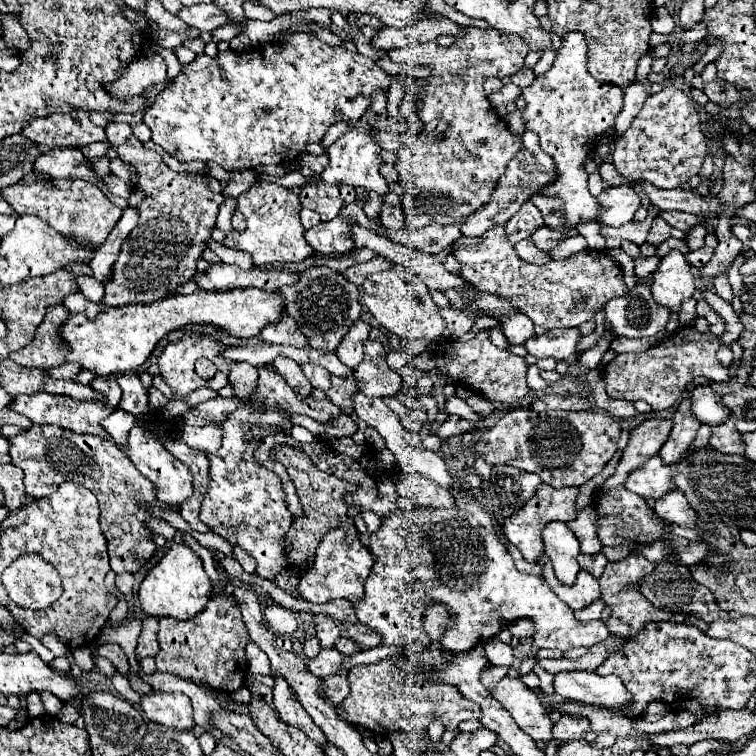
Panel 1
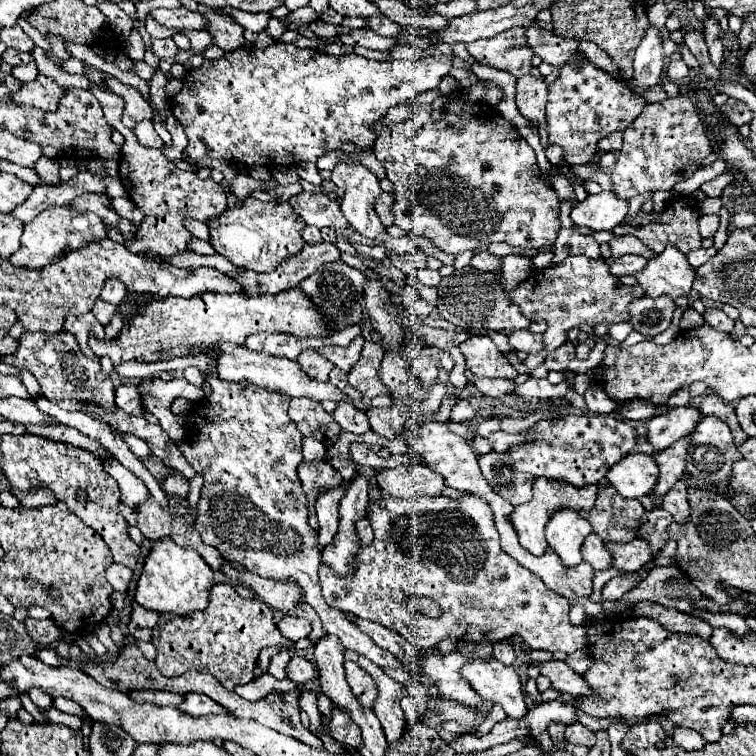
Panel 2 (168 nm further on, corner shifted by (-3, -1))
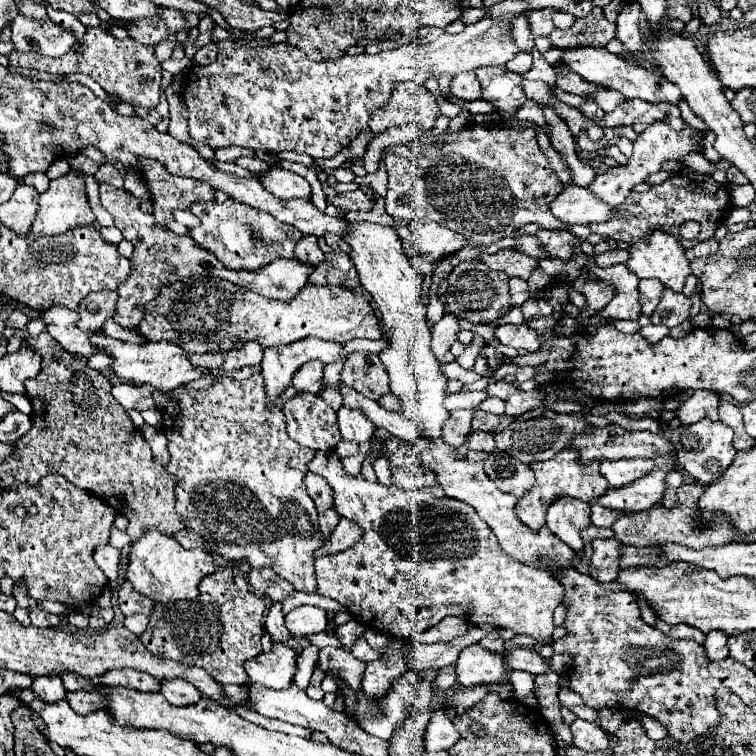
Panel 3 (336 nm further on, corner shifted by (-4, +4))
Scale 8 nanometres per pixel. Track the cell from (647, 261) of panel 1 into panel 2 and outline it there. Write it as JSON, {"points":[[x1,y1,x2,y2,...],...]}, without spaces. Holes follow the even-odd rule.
{"points":[[627,254,627,256,621,256,619,260,615,260,615,262,611,264,609,272,611,272,613,276,617,276,617,278,621,278,621,276,635,276,645,264,647,264,645,258,635,256,635,254]]}

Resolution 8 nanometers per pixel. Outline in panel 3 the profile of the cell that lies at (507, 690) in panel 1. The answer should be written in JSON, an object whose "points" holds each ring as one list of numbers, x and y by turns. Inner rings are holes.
{"points":[[470,645,460,651,456,661,456,675,462,687,488,685,496,687,504,681,506,665,498,653,482,649,482,645]]}

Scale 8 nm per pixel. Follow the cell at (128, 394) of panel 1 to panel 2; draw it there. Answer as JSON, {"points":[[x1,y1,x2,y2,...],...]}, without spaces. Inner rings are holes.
{"points":[[149,378,149,380,141,380,137,384,137,390,141,390,143,410,157,416,159,422,161,422,161,428,175,442,185,440,185,428,177,424,177,418,169,408,173,404,173,400,179,398,179,396,183,396,191,402,199,402,205,396,203,388,197,388,197,386,189,384,185,378,173,378,173,380]]}

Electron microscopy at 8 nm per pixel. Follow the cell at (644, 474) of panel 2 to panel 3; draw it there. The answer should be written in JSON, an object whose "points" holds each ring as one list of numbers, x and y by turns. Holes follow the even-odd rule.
{"points":[[620,459,620,461,602,461,600,473,610,483,610,487,624,487,654,467,652,459]]}

